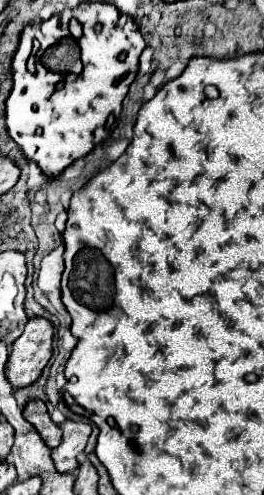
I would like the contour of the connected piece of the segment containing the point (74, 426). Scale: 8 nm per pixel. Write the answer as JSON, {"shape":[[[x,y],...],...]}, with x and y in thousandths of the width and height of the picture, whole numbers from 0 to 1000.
{"shape":[[[239,853],[223,857],[239,869],[239,889],[216,905],[193,909],[208,945],[223,958],[239,954],[284,954],[299,945],[299,917],[314,917],[322,897],[345,877],[345,861],[322,853]]]}

